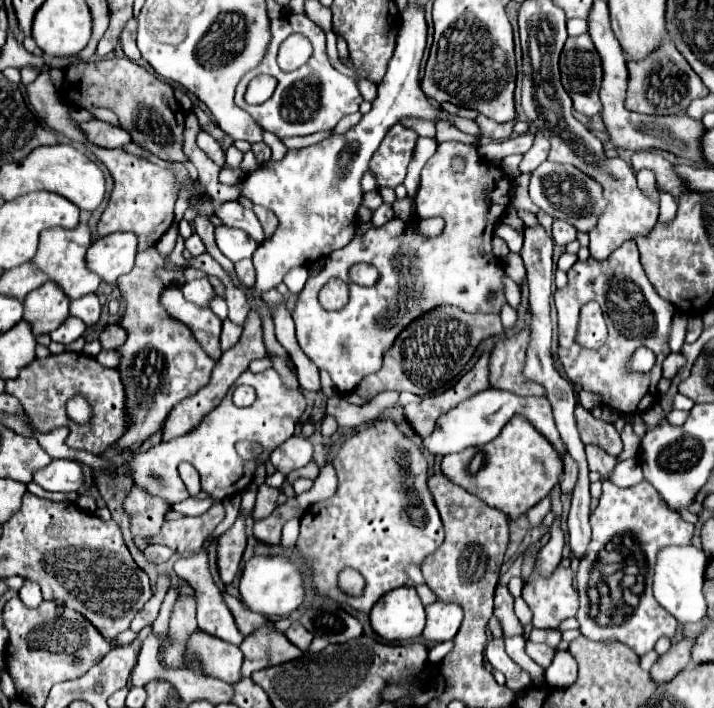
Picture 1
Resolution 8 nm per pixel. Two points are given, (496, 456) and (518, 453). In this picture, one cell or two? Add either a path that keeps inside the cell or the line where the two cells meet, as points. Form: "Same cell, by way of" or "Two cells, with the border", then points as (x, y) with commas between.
Same cell, by way of (507, 459)

